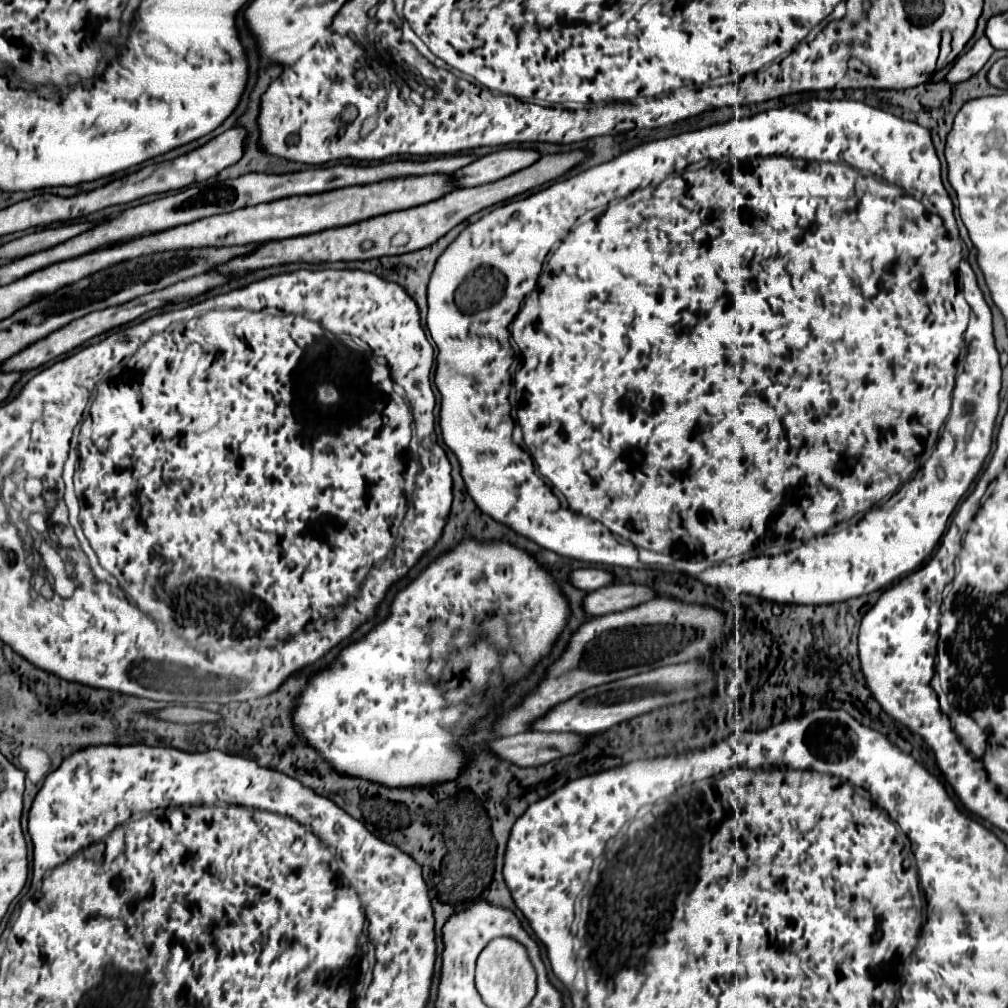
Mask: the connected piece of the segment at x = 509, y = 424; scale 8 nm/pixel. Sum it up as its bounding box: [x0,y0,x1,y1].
[426,98,1002,604]

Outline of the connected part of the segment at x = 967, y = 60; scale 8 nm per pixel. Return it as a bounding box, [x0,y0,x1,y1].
[946,36,994,82]

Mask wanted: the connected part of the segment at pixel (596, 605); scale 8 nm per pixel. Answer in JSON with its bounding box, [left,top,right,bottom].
[584,584,656,616]

